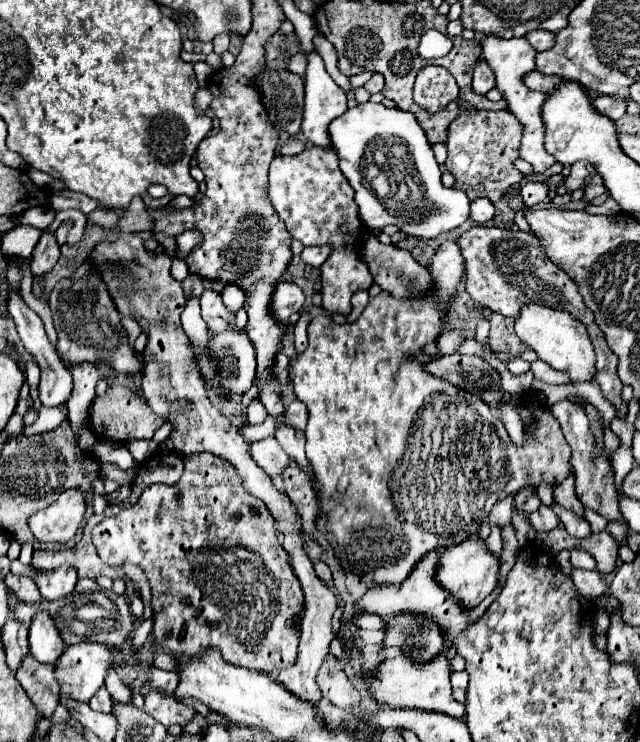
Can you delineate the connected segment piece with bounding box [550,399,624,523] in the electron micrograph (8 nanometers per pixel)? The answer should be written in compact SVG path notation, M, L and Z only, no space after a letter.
M568 399L558 401L550 407L552 415L558 419L558 423L562 425L564 437L568 441L568 445L572 447L572 465L576 469L576 493L582 499L582 503L586 503L586 507L602 513L606 519L616 519L622 521L620 509L618 509L618 497L616 497L616 489L614 489L614 471L610 467L610 461L606 459L606 453L600 453L598 457L592 457L592 449L594 449L594 437L590 433L590 425L588 425L588 417L584 413L584 409Z

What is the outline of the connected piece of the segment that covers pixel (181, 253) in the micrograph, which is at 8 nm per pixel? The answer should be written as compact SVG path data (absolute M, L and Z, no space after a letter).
M184 231L182 235L176 237L176 241L178 241L178 257L184 259L192 251L192 247L202 241L202 235L198 231Z

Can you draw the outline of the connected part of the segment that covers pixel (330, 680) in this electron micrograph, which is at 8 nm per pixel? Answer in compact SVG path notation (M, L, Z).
M326 655L316 677L318 677L316 683L322 691L322 695L326 699L330 699L332 705L342 707L342 709L358 707L360 695L344 673L344 661L340 661L334 655Z

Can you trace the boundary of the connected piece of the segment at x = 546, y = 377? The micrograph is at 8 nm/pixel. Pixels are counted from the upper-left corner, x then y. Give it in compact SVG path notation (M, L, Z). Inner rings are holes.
M536 361L532 367L534 367L534 371L532 371L534 379L538 379L542 383L548 383L548 385L568 385L568 383L572 383L572 379L568 379L568 375L552 369L544 361Z

